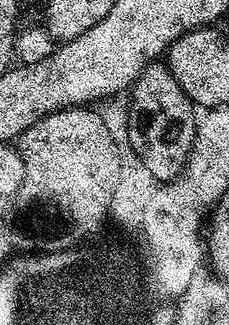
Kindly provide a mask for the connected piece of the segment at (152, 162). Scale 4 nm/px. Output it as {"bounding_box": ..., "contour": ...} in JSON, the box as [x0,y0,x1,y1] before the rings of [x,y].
{"bounding_box":[128,61,198,182],"contour":[[[153,61],[144,67],[130,89],[131,95],[130,113],[128,115],[129,150],[137,155],[138,159],[142,161],[143,167],[152,173],[155,181],[172,182],[184,170],[189,153],[192,151],[198,122],[197,112],[194,113],[195,104],[179,85],[167,64],[162,61]]]}

